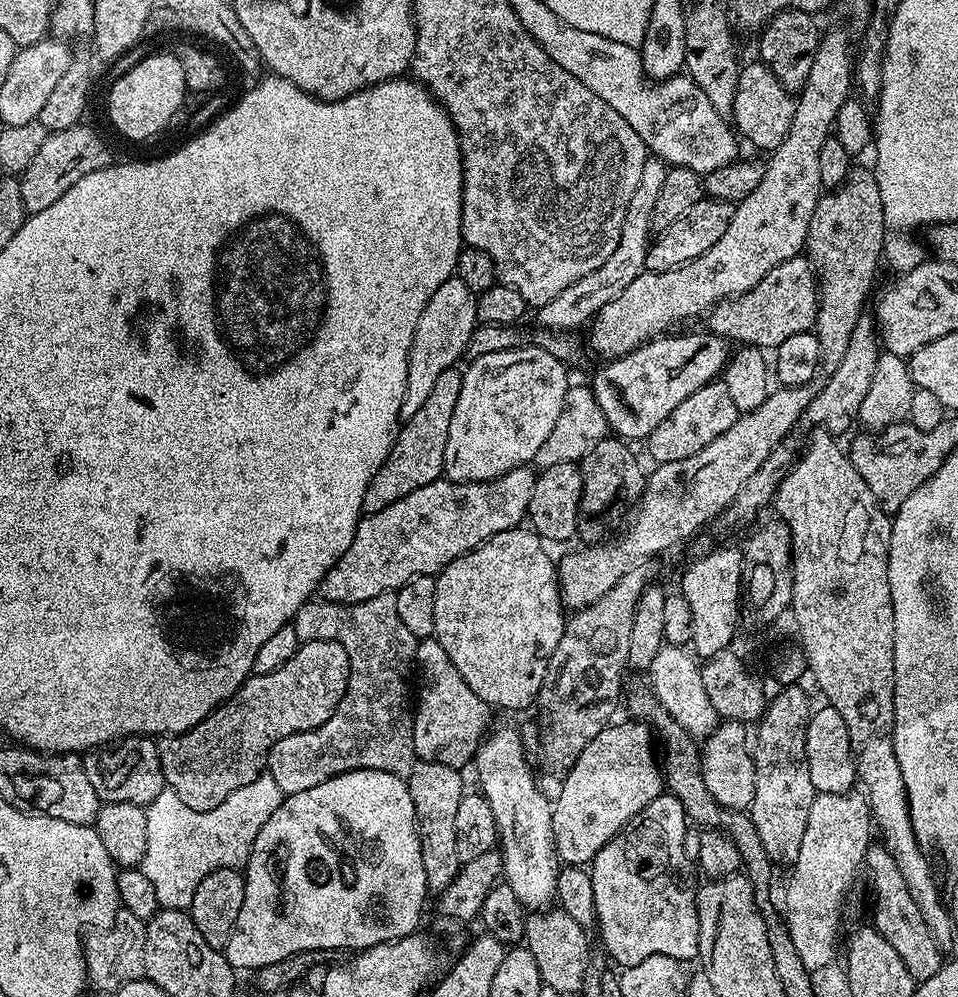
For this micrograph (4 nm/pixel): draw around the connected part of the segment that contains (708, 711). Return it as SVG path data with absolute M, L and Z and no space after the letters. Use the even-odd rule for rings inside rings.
M665 646L658 650L654 662L646 670L646 676L652 685L650 691L656 701L668 711L670 718L682 726L691 736L707 738L716 729L718 717L710 698L706 698L706 689L702 687L700 668L697 661L680 646Z

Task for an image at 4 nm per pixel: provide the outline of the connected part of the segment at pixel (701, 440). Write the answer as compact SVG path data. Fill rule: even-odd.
M717 378L702 386L702 390L694 390L694 394L690 394L690 398L682 402L682 406L674 406L670 418L658 422L658 426L648 435L646 447L656 464L682 462L686 458L697 456L706 446L710 446L710 442L718 438L718 434L726 434L726 430L730 430L730 426L734 426L741 415L735 408L723 379Z

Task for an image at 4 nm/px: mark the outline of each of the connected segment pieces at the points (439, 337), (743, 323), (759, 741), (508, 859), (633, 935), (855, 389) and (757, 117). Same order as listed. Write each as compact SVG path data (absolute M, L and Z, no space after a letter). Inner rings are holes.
M453 274L449 280L442 282L442 286L438 286L438 290L434 290L426 310L422 310L416 323L416 333L408 355L406 394L400 407L401 421L410 419L414 410L426 402L426 394L430 394L442 370L457 367L461 363L460 355L463 357L467 353L468 342L477 327L476 296L466 286L466 282Z
M801 254L774 266L758 286L754 286L750 291L743 292L737 296L731 296L729 300L723 300L716 305L711 312L707 313L707 331L714 336L721 336L726 342L733 342L737 345L748 345L761 350L775 350L786 338L794 334L810 332L816 326L816 311L820 309L820 293L818 291L818 281L816 273L812 270L812 264L808 261L807 255Z
M784 686L779 689L780 693L776 697L767 701L764 715L760 717L754 728L754 743L750 751L752 761L756 767L754 774L754 798L750 815L754 822L754 827L758 829L758 838L762 842L763 849L771 858L773 865L790 866L798 858L798 846L802 842L802 834L808 811L818 791L811 781L810 770L806 752L807 726L814 708L808 705L808 696L800 689L800 686Z
M496 728L485 735L484 742L476 751L474 765L476 776L480 779L479 791L490 802L490 810L494 810L494 822L498 829L498 851L504 859L503 883L514 890L518 902L528 910L543 910L556 899L558 874L562 861L556 855L554 842L554 826L552 825L552 804L537 790L534 768L528 765L524 757L524 744L520 736L512 728Z
M662 794L650 802L592 859L590 871L594 884L595 927L600 928L600 940L612 960L621 969L638 966L645 958L654 954L669 956L681 962L689 962L701 955L698 938L698 891L697 869L690 858L686 858L683 835L690 827L688 815L682 810L682 802L671 794Z
M861 315L860 320L854 326L854 334L850 334L850 346L846 346L846 354L842 362L838 362L838 370L828 380L824 381L822 390L810 402L810 406L804 412L803 423L816 424L817 429L841 434L853 423L857 423L862 406L862 398L866 398L866 390L870 390L870 378L874 378L874 366L878 362L881 345L878 343L878 332L874 327L871 315Z
M762 62L745 63L738 74L738 90L734 90L734 106L732 107L731 123L741 137L744 136L764 154L770 154L790 134L790 122L794 122L796 102L793 93L774 78L774 74Z

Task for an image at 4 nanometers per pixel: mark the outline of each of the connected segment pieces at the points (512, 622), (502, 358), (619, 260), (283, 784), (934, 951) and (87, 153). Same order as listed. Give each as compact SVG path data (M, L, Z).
M524 526L511 528L506 530L508 536L494 534L494 538L490 538L492 544L485 542L488 548L483 548L481 544L476 548L471 548L466 554L454 558L454 562L447 564L436 576L436 589L434 590L434 639L440 643L442 650L446 650L450 662L454 662L454 666L458 670L458 674L462 674L466 686L470 686L470 690L474 690L474 694L478 694L478 698L482 698L482 702L486 702L496 710L499 710L499 708L509 708L510 711L516 712L519 708L528 708L531 704L533 707L537 703L540 690L544 686L544 680L548 677L548 659L552 657L558 642L562 638L566 623L566 609L560 599L557 565L554 563L554 560L551 560L552 556L547 547L540 552L541 548L546 546L546 544L543 540L539 544L536 544L537 540L532 540L535 532L531 536L524 536L527 529Z
M520 347L482 354L471 361L468 369L463 369L462 390L458 390L458 406L454 406L454 418L450 418L450 434L444 451L443 475L447 479L460 484L497 480L510 470L535 461L538 446L542 446L550 430L554 430L570 387L569 369L564 361L554 358L554 354L542 347Z
M649 155L642 166L638 190L634 190L634 195L630 197L630 206L626 206L626 218L622 222L622 238L618 238L614 254L610 254L610 258L606 258L606 262L602 262L598 270L586 274L586 278L578 278L574 286L566 286L566 290L562 290L558 298L535 309L536 320L541 324L539 326L541 329L550 332L572 332L578 330L576 328L582 324L587 325L592 317L602 310L602 306L614 302L614 298L618 298L618 294L622 294L622 290L626 290L626 286L630 286L630 282L634 282L634 278L638 278L638 274L645 271L644 263L650 237L653 235L654 201L658 198L658 190L662 190L662 182L666 182L668 169L669 165L664 161L659 160L657 156Z
M383 592L374 598L357 604L335 604L323 598L313 598L304 604L294 617L297 638L306 640L337 640L348 655L348 685L343 698L338 702L334 714L322 726L309 732L295 732L270 750L266 765L267 775L278 782L285 796L293 796L318 782L326 782L350 770L386 770L395 776L405 778L418 757L414 750L414 704L408 701L408 679L414 676L414 661L418 637L406 630L402 618L398 618L396 597Z
M872 846L868 849L866 864L872 867L868 876L868 884L872 887L871 923L880 931L882 938L894 946L906 970L910 970L913 981L934 978L942 963L942 949L938 942L934 942L934 934L930 934L930 926L926 926L926 918L922 918L918 902L914 902L914 894L910 894L906 878L902 878L902 870L898 870L898 862L894 862L887 848Z
M81 122L70 126L70 130L48 133L46 142L42 142L34 162L30 162L30 166L26 166L26 170L19 177L25 213L46 210L46 206L58 202L58 198L62 198L62 194L66 194L66 190L70 190L74 182L92 176L94 170L108 167L110 157L103 138L86 125L87 123Z

